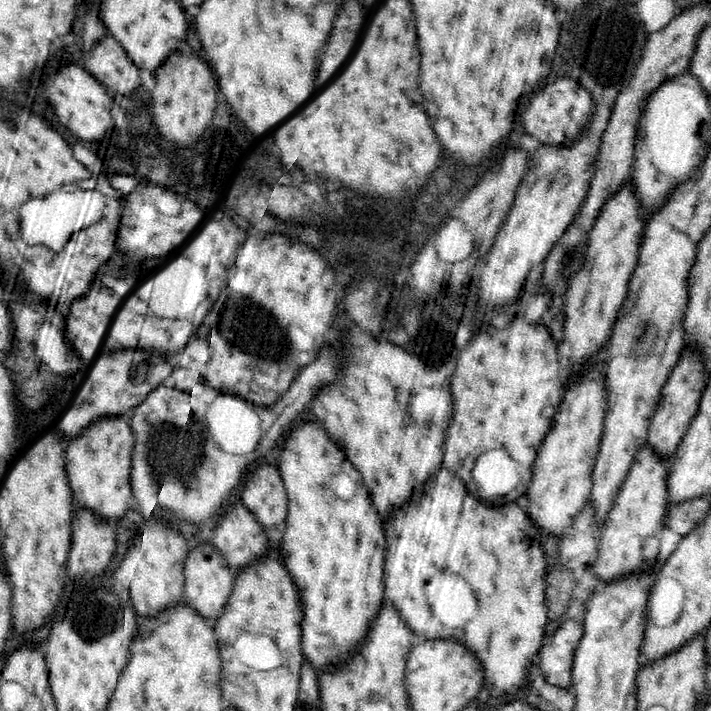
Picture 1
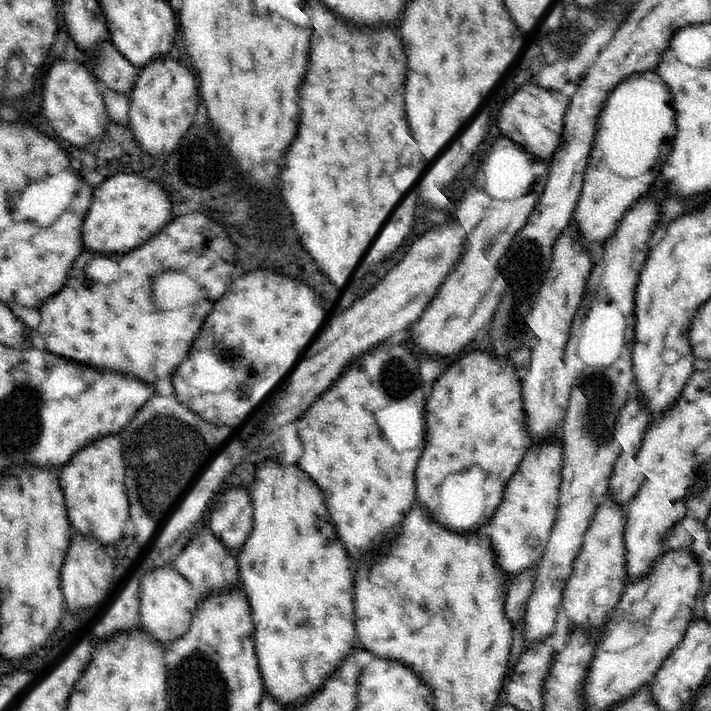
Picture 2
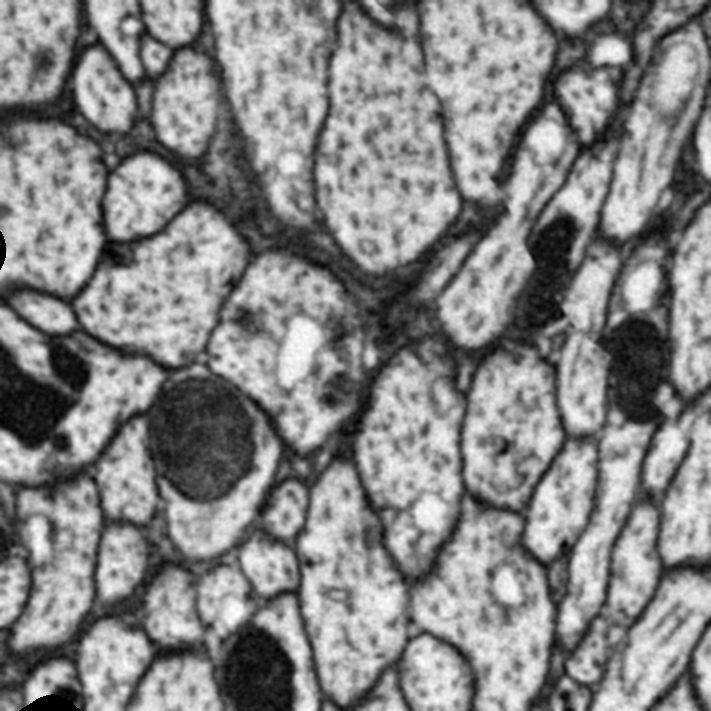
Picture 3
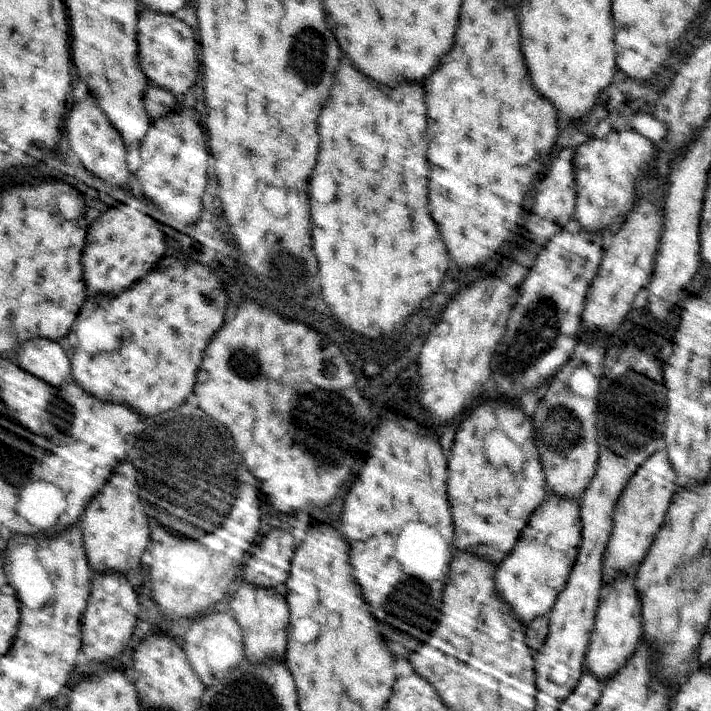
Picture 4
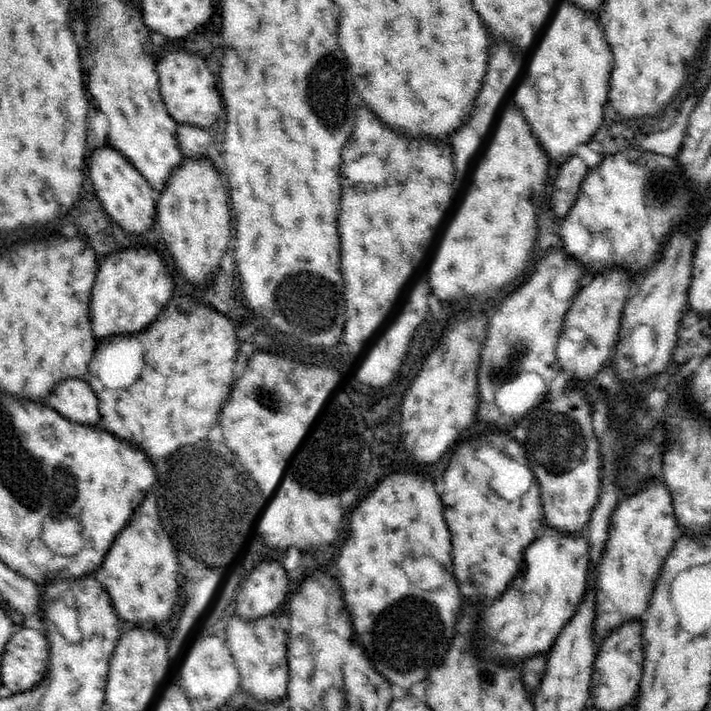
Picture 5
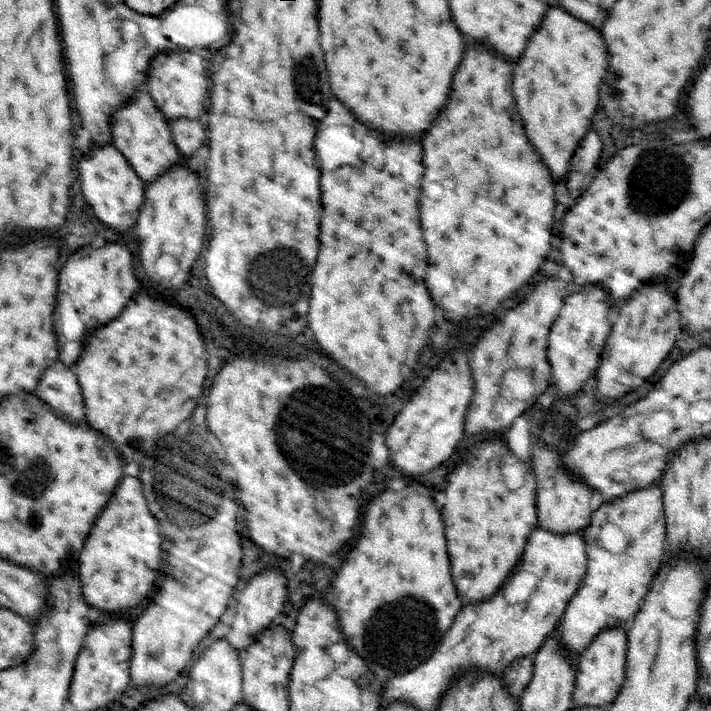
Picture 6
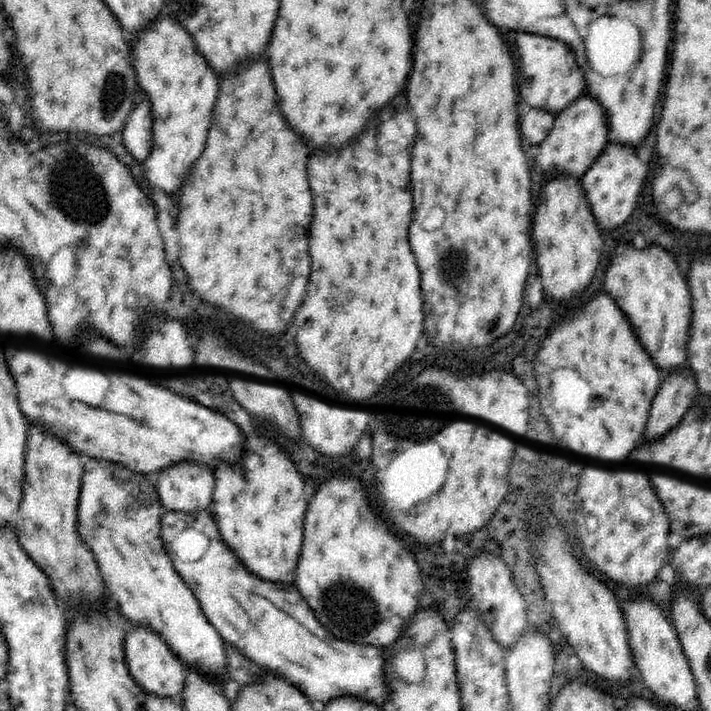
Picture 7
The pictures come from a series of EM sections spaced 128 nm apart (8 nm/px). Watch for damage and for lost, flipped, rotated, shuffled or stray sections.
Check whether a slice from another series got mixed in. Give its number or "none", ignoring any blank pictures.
none

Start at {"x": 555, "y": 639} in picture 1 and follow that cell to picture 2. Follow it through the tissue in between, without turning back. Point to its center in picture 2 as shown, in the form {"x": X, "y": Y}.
{"x": 527, "y": 693}

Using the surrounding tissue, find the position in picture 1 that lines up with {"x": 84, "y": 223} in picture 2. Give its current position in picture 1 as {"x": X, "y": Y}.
{"x": 108, "y": 243}

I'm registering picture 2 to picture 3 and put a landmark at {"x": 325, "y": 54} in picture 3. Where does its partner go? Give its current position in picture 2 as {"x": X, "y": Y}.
{"x": 302, "y": 92}

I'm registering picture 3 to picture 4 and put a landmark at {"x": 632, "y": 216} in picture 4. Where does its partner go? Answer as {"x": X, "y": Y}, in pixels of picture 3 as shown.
{"x": 629, "y": 163}

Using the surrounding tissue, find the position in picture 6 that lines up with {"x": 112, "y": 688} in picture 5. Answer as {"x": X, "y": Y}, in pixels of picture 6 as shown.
{"x": 84, "y": 659}

